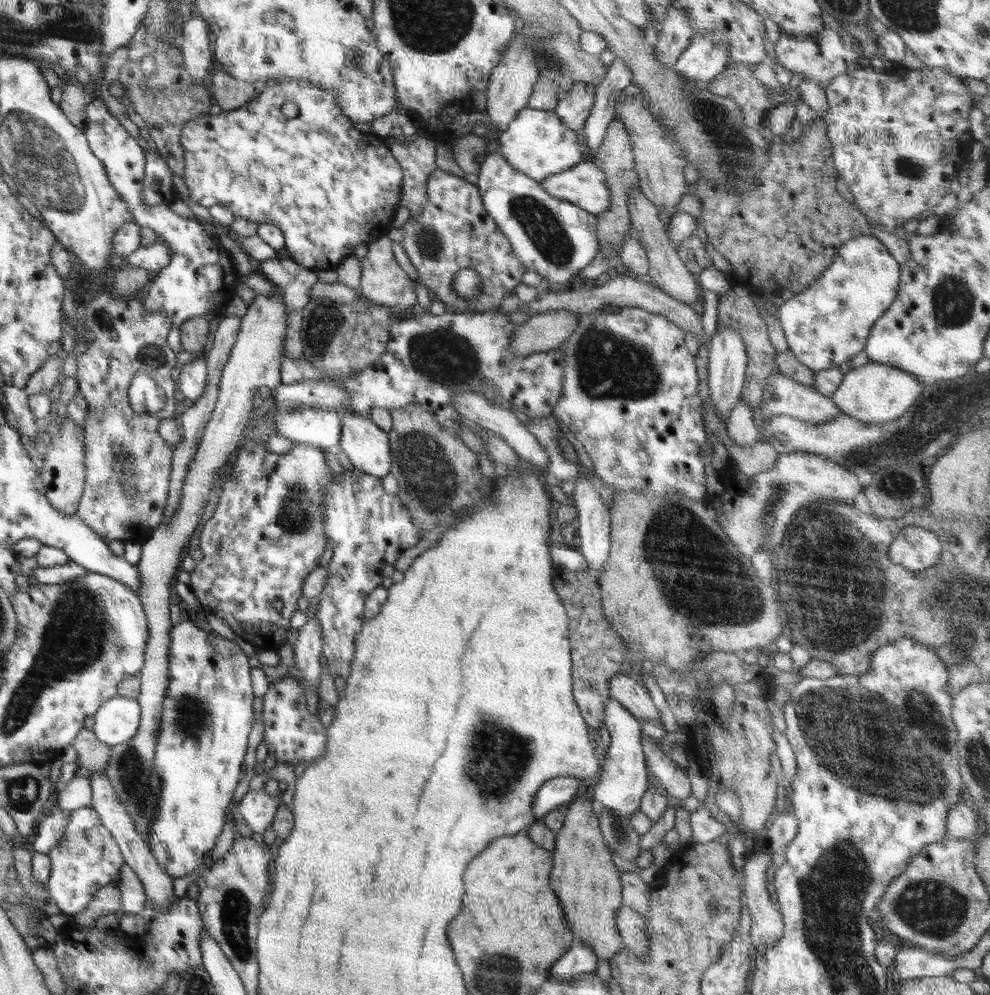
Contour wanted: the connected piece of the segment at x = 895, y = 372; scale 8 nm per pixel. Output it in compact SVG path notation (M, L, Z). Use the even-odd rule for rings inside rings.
M869 361L867 365L862 365L856 369L852 368L851 372L845 374L843 382L839 385L839 388L832 394L832 401L840 407L840 411L844 415L850 415L858 420L864 422L879 423L889 421L898 418L903 415L925 388L925 383L919 380L916 376L912 376L908 372L904 372L898 367L888 365L886 363L880 363L876 361Z

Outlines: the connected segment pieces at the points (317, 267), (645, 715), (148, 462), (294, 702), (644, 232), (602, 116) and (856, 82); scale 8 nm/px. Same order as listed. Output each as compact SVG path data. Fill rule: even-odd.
M288 80L278 82L278 85L266 86L256 98L236 110L224 110L220 114L204 114L200 118L188 120L182 127L180 142L184 148L184 184L190 192L190 200L204 208L214 204L228 206L234 213L234 218L246 218L258 224L268 223L277 226L282 232L288 258L316 273L320 271L335 271L336 268L354 252L358 245L370 244L383 236L390 235L394 228L394 217L401 206L403 170L398 161L392 156L383 138L372 132L365 133L353 126L353 121L342 114L332 94L316 88L308 80ZM293 102L298 106L298 115L288 118L282 113L282 105Z
M621 672L616 673L610 681L608 681L609 698L618 700L630 714L634 715L640 724L653 721L660 725L659 711L652 702L650 693L646 687L639 685L635 680L624 675Z
M102 288L100 296L90 300L80 309L83 328L94 334L94 339L88 343L84 353L77 355L78 372L76 372L78 392L88 403L88 411L83 413L84 426L84 454L86 454L86 478L82 498L77 516L88 526L101 535L107 543L111 540L121 540L123 543L144 544L156 526L162 522L162 516L168 491L170 491L170 471L172 471L171 456L173 447L159 434L160 420L172 418L178 401L174 392L178 390L178 381L172 380L172 370L177 368L176 353L170 349L167 338L172 327L171 320L158 312L147 312L143 304L143 293L138 293L130 298L115 296L110 288ZM138 373L145 373L162 387L166 396L166 405L160 414L139 415L130 406L129 387ZM122 465L132 465L134 469L134 492L126 492L118 481L124 473Z
M284 676L279 680L275 680L275 683L269 686L268 692L263 698L262 708L262 720L264 722L263 742L268 746L269 755L276 757L276 764L290 762L295 768L300 762L306 761L310 765L314 759L319 758L323 754L327 740L327 728L321 725L318 720L318 714L312 715L308 711L304 692L302 692L302 688L300 688L296 678Z
M640 186L628 189L628 203L630 222L649 261L649 273L646 279L675 300L685 305L694 303L697 299L696 289L698 288L695 282L696 276L685 268L682 260L677 256L676 247L669 242L666 225L659 219L659 210L644 196Z
M616 58L608 66L604 81L595 90L595 102L590 110L590 116L586 118L582 130L586 138L585 144L591 150L592 156L602 144L608 125L614 118L614 110L619 94L632 82L632 72L624 64L622 58Z
M857 65L852 71L840 73L830 85L823 88L828 100L828 109L824 115L824 122L827 122L827 136L830 139L832 152L831 161L834 162L839 176L846 182L848 190L852 193L855 206L867 216L868 220L877 227L885 227L885 229L894 230L895 227L902 227L906 222L916 219L926 210L930 211L936 206L942 197L950 192L950 181L958 172L960 164L969 155L974 139L970 131L970 109L974 105L972 96L968 87L964 86L964 82L958 76L949 73L944 68L922 66L918 69L902 70L902 76L894 75L890 72L875 70L865 70L864 67Z

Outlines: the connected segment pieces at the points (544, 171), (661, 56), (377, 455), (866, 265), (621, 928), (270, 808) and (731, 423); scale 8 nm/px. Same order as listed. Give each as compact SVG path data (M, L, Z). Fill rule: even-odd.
M524 107L510 122L508 128L497 138L500 153L514 169L530 178L545 180L548 176L570 170L584 161L584 146L578 138L578 131L566 127L562 119L552 110L538 110Z
M676 4L668 5L666 20L662 25L659 36L653 39L658 63L674 66L674 63L684 52L684 49L691 43L695 34L692 21L684 9L678 9Z
M341 412L340 446L358 470L382 478L392 468L388 434L368 416Z
M875 236L848 240L832 265L806 290L784 298L778 308L787 350L812 371L839 367L864 350L874 322L893 305L900 287L901 265Z
M621 905L616 913L616 924L622 942L636 954L646 954L646 926L644 917L632 907Z
M264 789L249 791L242 797L238 808L246 824L254 833L264 834L272 825L278 806L282 806L281 795L268 795Z
M736 403L724 420L728 441L736 445L752 445L760 440L759 429L752 418L752 408L747 403Z

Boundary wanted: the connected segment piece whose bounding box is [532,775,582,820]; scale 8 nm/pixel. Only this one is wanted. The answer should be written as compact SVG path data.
M563 775L552 778L540 786L534 795L534 801L532 801L532 812L536 819L540 820L550 811L569 805L574 798L577 798L579 785L582 784L581 780Z

